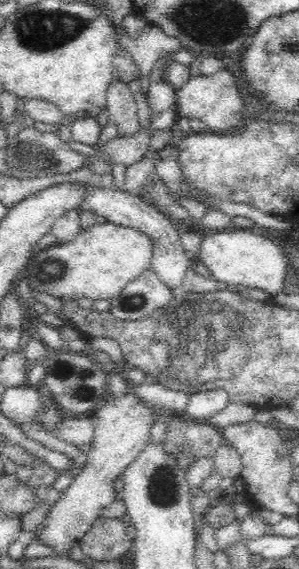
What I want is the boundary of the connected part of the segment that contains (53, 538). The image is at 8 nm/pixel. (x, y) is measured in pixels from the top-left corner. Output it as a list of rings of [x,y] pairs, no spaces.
[[[128,393],[125,397],[100,404],[91,418],[94,423],[91,441],[93,448],[87,454],[87,465],[75,477],[69,490],[65,488],[59,491],[61,499],[45,517],[45,529],[39,535],[39,539],[47,547],[53,547],[59,553],[69,551],[73,545],[77,545],[77,541],[91,530],[93,523],[99,518],[99,511],[116,501],[113,481],[123,475],[128,465],[148,446],[148,433],[151,433],[157,420],[163,419],[163,413],[141,401],[135,394]]]

